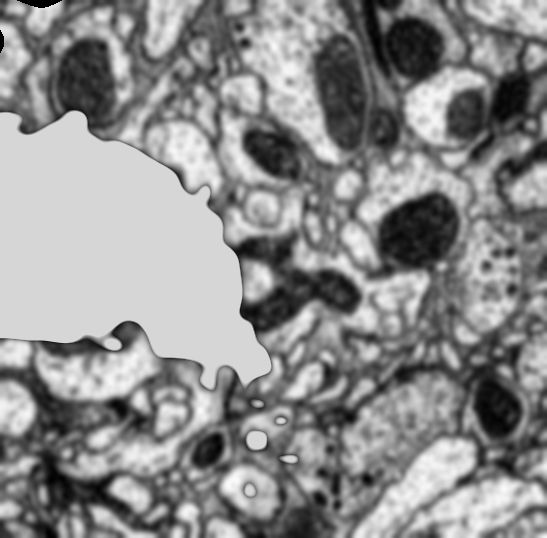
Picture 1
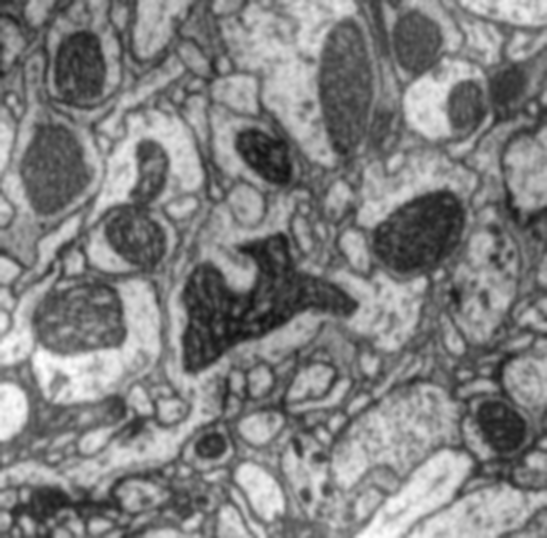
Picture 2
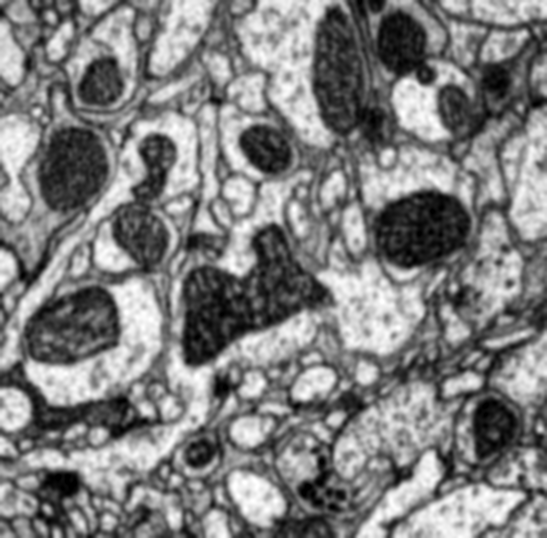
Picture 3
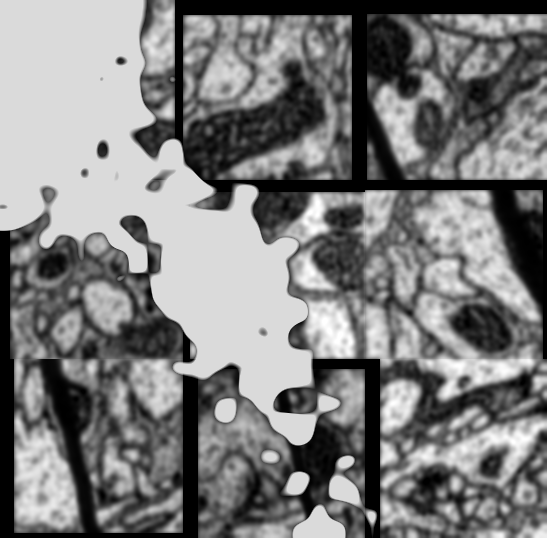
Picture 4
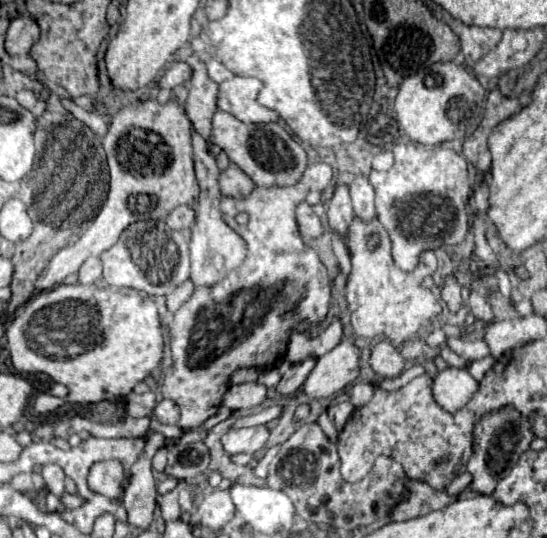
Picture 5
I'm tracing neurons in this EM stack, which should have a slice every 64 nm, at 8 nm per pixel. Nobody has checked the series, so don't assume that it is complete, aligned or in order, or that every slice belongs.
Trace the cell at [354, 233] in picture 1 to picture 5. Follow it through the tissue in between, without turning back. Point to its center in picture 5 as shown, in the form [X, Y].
[363, 194]

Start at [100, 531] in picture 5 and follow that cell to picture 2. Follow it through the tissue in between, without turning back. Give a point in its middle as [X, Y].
[98, 527]

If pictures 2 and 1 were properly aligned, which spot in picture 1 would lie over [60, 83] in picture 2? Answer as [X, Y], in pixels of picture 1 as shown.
[67, 98]

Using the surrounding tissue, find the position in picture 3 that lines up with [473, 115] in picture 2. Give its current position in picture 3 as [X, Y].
[463, 119]

